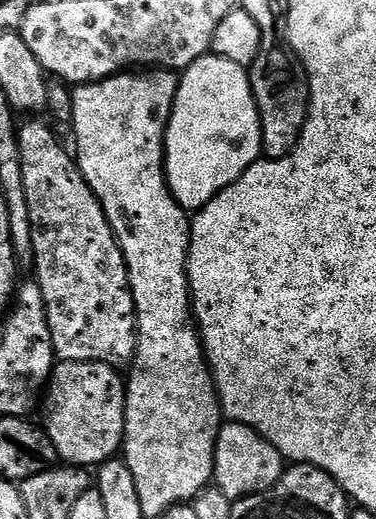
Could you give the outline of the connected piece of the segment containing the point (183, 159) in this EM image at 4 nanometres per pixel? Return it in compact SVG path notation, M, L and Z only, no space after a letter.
M209 54L198 58L191 66L183 69L182 75L179 77L176 85L176 97L172 103L172 113L168 119L168 129L164 131L164 177L168 180L168 188L172 191L172 197L178 201L181 208L185 210L199 210L204 208L220 193L226 190L226 186L230 186L238 178L242 178L242 174L246 174L246 170L250 165L255 164L262 156L262 126L260 125L260 115L258 114L258 106L256 99L252 93L252 82L249 73L242 66L234 66L234 62L226 62L226 58Z

